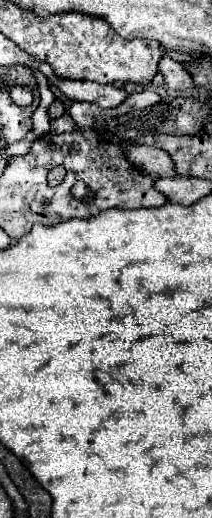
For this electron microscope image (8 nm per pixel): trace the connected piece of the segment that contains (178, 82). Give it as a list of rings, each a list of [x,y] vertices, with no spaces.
[[[164,55],[158,63],[158,73],[164,75],[164,83],[166,87],[174,89],[174,91],[186,91],[190,87],[194,87],[192,83],[192,77],[186,73],[186,69],[176,63],[174,59],[170,59],[168,55]]]

